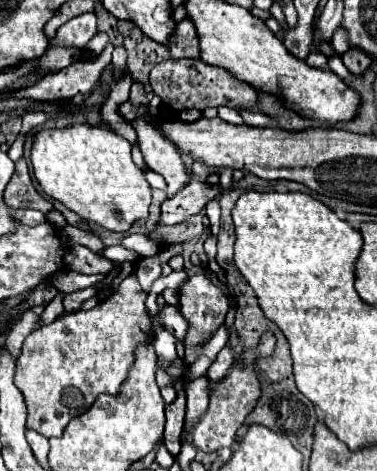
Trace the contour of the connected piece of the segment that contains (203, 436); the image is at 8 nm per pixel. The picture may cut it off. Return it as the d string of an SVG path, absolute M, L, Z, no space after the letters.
M262 335L262 341L258 345L256 351L248 351L248 353L242 353L238 355L234 367L228 371L228 375L218 383L218 387L210 393L210 405L208 405L208 411L206 415L200 419L200 423L196 425L194 433L192 433L192 439L194 439L194 445L196 449L202 449L206 453L210 451L218 451L220 447L230 447L234 443L234 437L236 437L236 429L244 423L246 415L254 409L258 397L260 397L260 383L258 383L258 377L256 377L256 371L254 371L254 359L258 355L270 355L270 351L274 349L274 335Z

